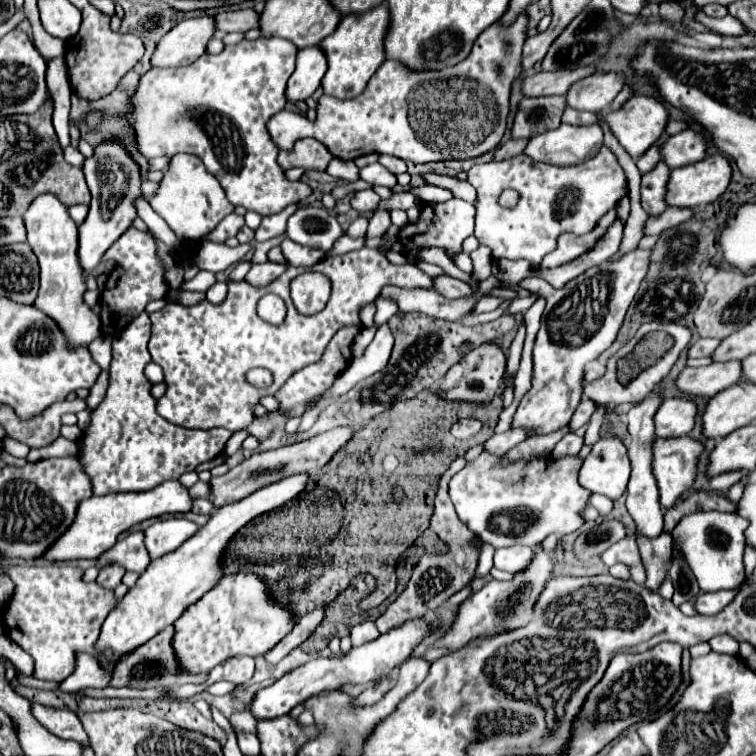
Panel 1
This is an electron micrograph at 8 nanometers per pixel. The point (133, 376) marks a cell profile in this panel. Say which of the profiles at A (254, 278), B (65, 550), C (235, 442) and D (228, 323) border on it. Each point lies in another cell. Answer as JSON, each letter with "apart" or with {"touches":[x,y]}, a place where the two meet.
{"A":"apart","B":{"touches":[135,491]},"C":{"touches":[226,442]},"D":{"touches":[188,428]}}

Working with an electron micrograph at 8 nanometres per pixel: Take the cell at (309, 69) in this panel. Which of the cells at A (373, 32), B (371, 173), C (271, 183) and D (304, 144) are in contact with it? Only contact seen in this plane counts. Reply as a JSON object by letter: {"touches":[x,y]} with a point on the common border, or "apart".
{"A":{"touches":[326,63]},"B":"apart","C":{"touches":[290,75]},"D":"apart"}

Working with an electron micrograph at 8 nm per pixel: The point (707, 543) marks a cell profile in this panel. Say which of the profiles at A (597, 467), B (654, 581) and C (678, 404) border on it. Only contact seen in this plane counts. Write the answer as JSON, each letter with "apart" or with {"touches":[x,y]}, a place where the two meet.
{"A":"apart","B":{"touches":[672,539]},"C":"apart"}

